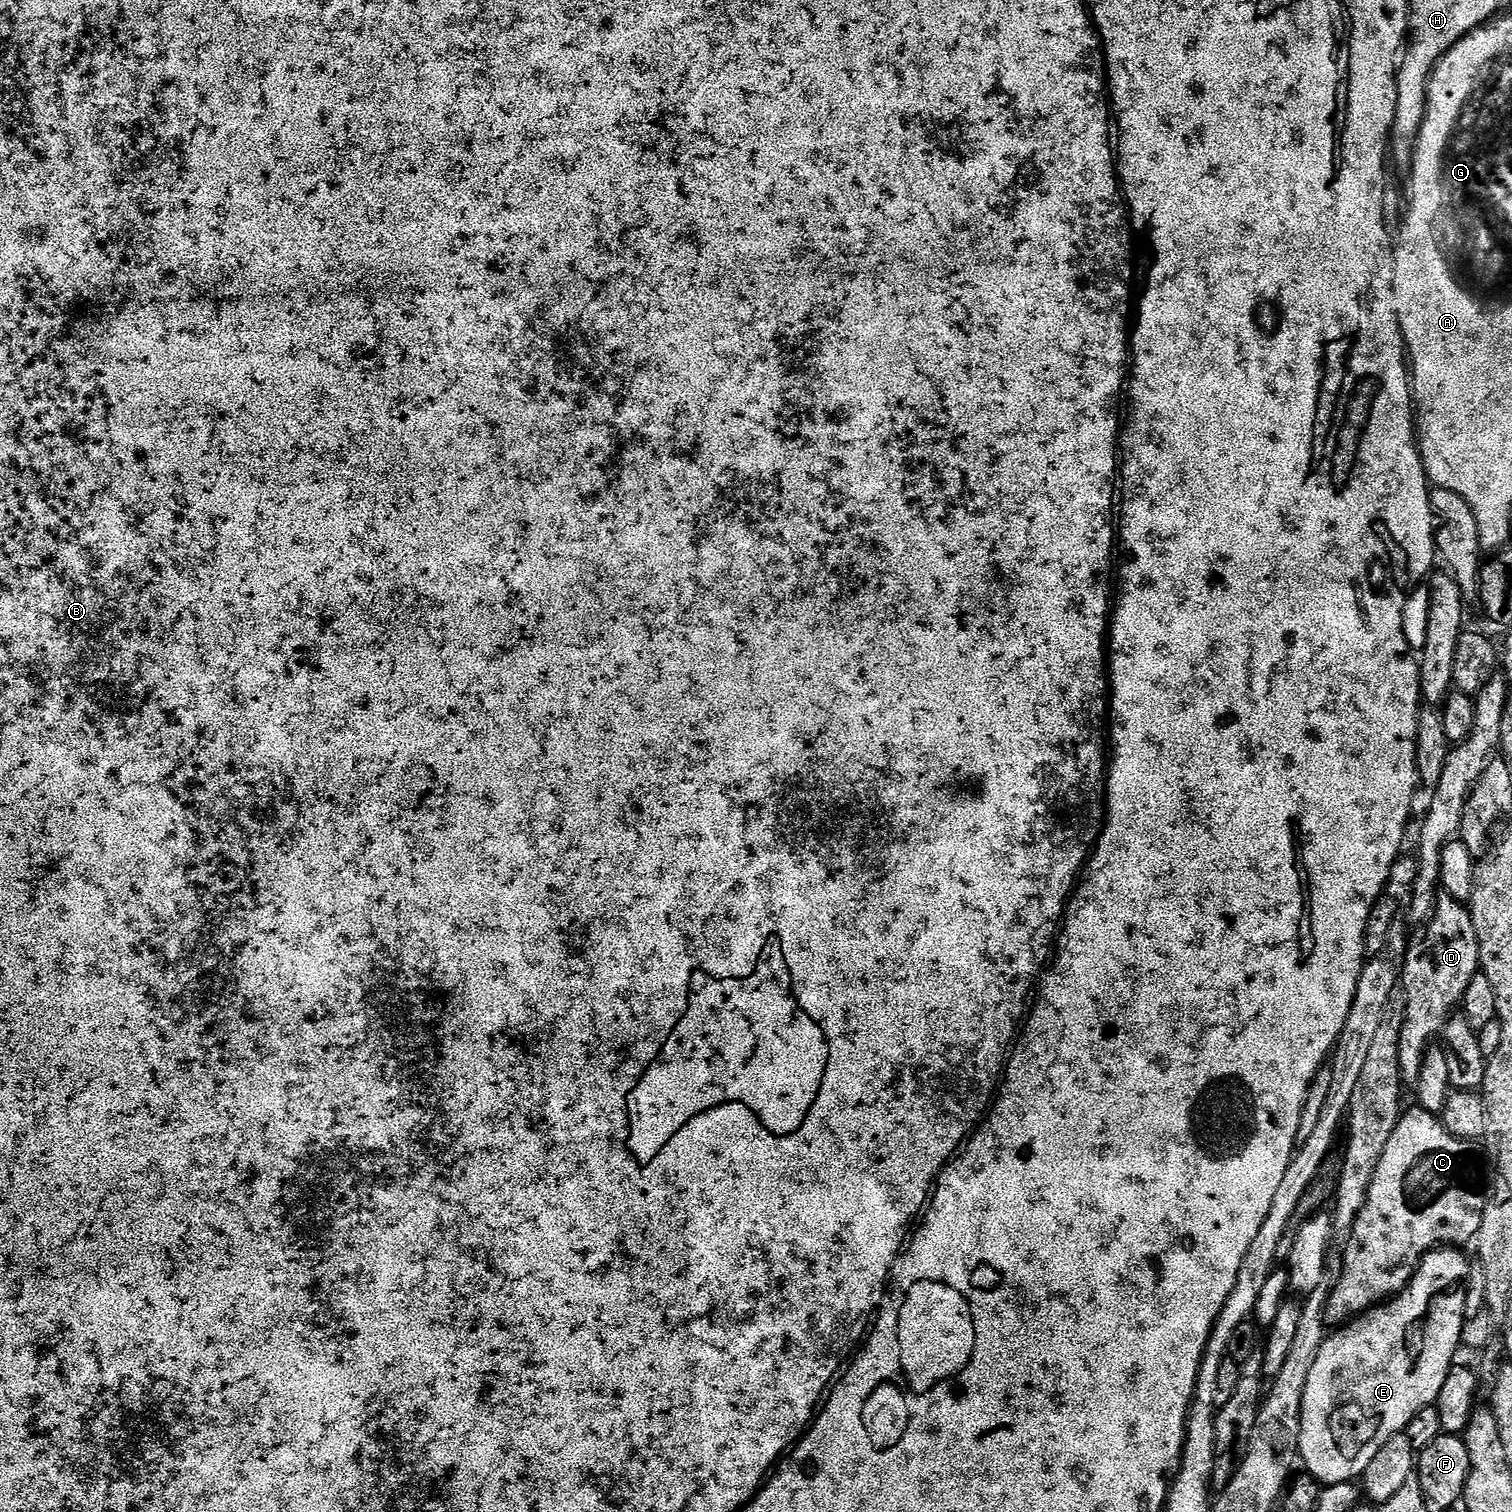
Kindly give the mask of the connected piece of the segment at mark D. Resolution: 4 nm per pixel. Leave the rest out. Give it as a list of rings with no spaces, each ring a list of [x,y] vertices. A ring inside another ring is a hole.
[[[1447,894],[1437,895],[1431,919],[1424,929],[1424,940],[1413,939],[1409,943],[1402,969],[1406,1006],[1398,1054],[1400,1078],[1408,1086],[1415,1085],[1420,1077],[1424,1055],[1435,1041],[1432,1039],[1443,1033],[1449,1018],[1461,1007],[1466,988],[1481,971],[1480,943],[1467,903]]]

